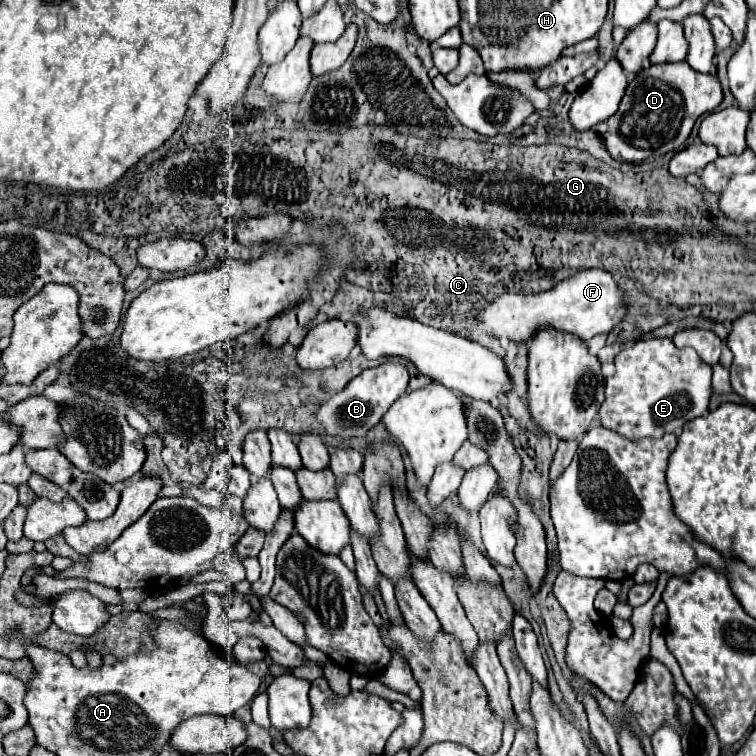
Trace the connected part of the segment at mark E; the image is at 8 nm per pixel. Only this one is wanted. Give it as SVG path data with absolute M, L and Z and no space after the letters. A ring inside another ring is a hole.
M669 338L639 340L623 348L615 356L615 376L605 384L605 402L599 410L599 420L603 428L621 434L629 442L639 442L643 438L663 438L663 434L679 436L685 422L703 416L707 412L711 398L711 368L701 362L695 350L677 350Z

